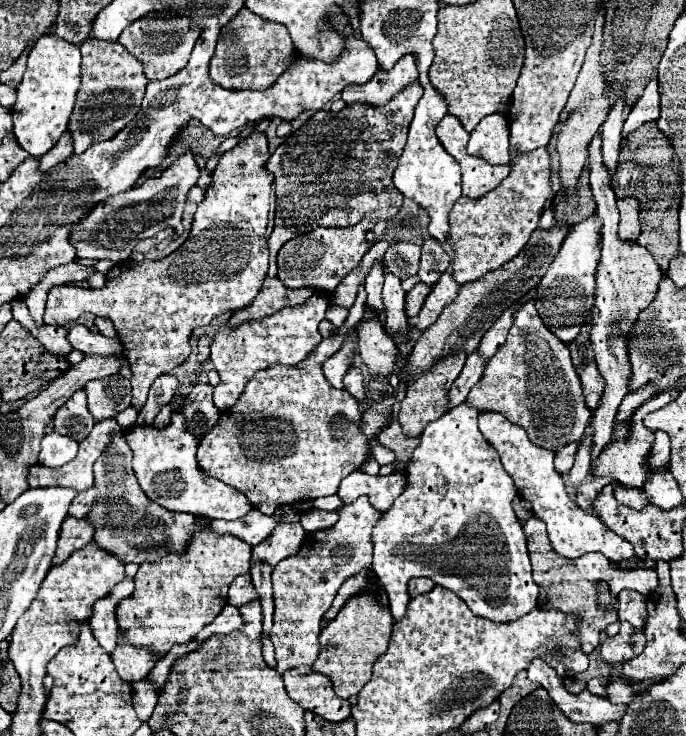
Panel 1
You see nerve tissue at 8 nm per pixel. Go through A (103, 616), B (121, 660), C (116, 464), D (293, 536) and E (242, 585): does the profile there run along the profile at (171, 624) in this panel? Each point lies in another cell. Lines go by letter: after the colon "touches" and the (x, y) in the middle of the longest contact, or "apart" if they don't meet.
A: touches (118, 606)
B: touches (139, 648)
C: touches (174, 553)
D: touches (250, 556)
E: touches (230, 584)

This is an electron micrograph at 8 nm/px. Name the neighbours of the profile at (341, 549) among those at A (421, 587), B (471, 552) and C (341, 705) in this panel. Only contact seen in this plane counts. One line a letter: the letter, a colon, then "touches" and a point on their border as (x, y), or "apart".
A: apart
B: touches (371, 541)
C: touches (297, 670)

